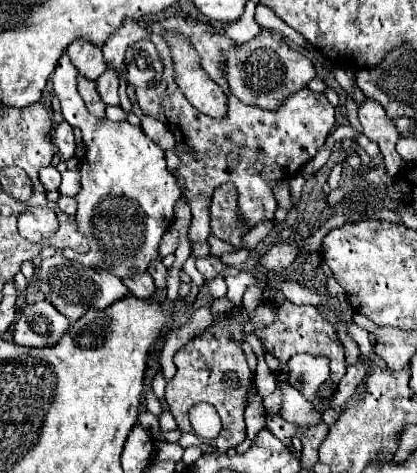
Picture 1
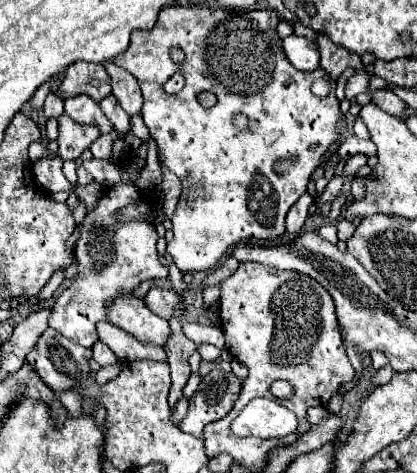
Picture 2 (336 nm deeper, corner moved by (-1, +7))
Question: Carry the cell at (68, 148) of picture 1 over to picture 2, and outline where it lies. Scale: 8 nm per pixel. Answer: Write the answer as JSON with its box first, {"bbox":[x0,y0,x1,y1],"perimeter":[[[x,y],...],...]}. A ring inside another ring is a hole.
{"bbox":[59,118,99,160],"perimeter":[[[65,118],[59,122],[59,156],[63,160],[79,160],[81,152],[91,146],[99,136],[99,130],[95,126],[81,126],[73,120]]]}

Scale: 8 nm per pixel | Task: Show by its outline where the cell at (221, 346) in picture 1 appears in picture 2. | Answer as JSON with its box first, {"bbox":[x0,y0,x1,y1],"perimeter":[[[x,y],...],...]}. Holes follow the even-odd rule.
{"bbox":[179,370,241,438],"perimeter":[[[211,370],[189,400],[189,412],[179,428],[187,434],[203,438],[203,426],[223,418],[239,396],[241,380],[233,372]]]}

